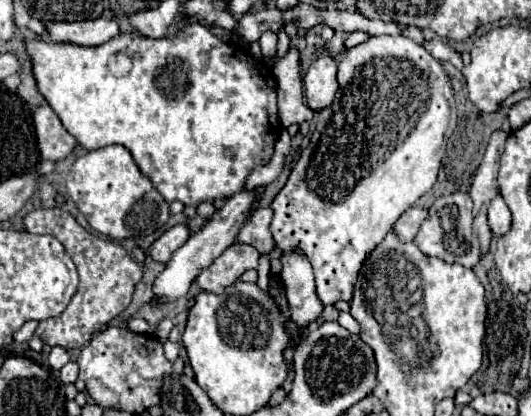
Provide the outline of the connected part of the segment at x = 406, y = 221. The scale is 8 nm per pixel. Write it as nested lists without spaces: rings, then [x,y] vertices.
[[[409,208],[395,222],[393,232],[399,236],[399,240],[411,242],[415,238],[415,234],[417,234],[417,230],[419,230],[425,216],[427,216],[427,208]]]

